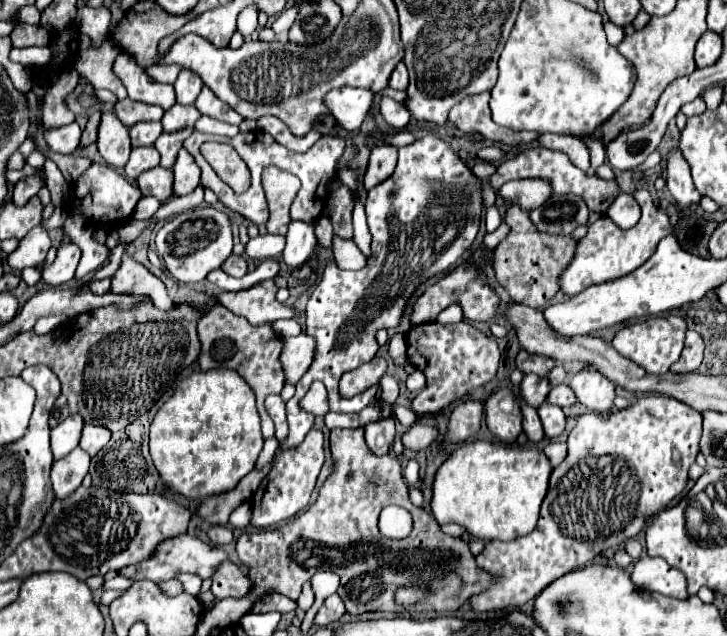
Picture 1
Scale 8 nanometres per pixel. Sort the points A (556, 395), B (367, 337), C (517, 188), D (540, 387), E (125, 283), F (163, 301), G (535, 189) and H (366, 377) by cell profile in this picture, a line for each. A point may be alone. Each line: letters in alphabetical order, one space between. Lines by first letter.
A
B
C G
D
E F
H

